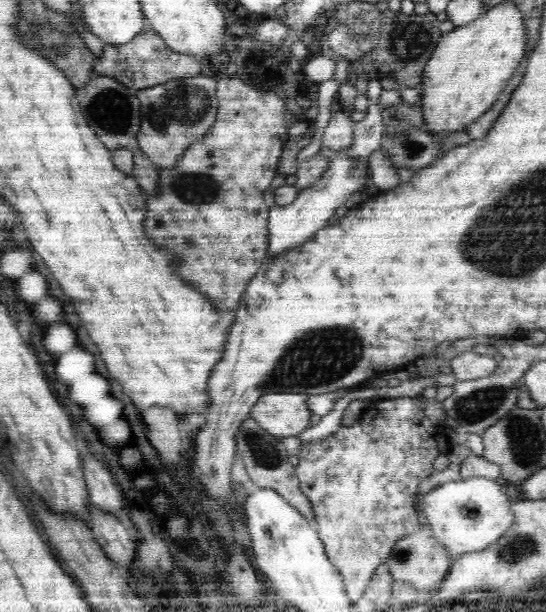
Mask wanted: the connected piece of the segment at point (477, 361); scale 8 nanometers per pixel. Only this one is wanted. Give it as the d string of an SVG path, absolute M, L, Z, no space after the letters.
M471 351L460 353L458 357L448 362L452 368L452 375L457 380L472 380L480 377L488 377L498 367L492 354L477 355Z

